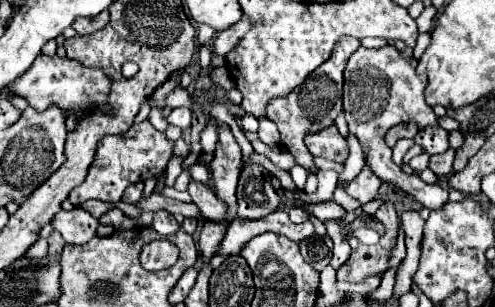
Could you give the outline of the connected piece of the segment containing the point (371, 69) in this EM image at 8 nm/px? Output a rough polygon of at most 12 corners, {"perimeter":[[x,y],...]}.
{"perimeter":[[360,46],[344,70],[344,114],[380,180],[438,210],[448,190],[394,164],[386,130],[440,118],[426,76],[394,46]]}

